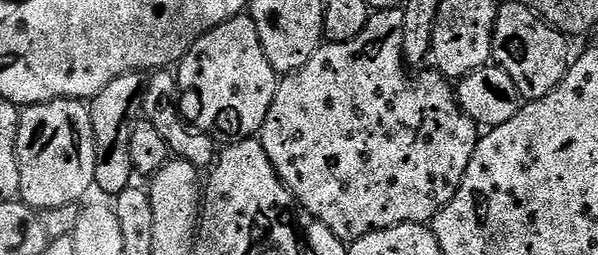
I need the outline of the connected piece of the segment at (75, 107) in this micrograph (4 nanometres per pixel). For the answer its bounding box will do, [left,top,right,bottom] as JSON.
[16,98,96,210]

